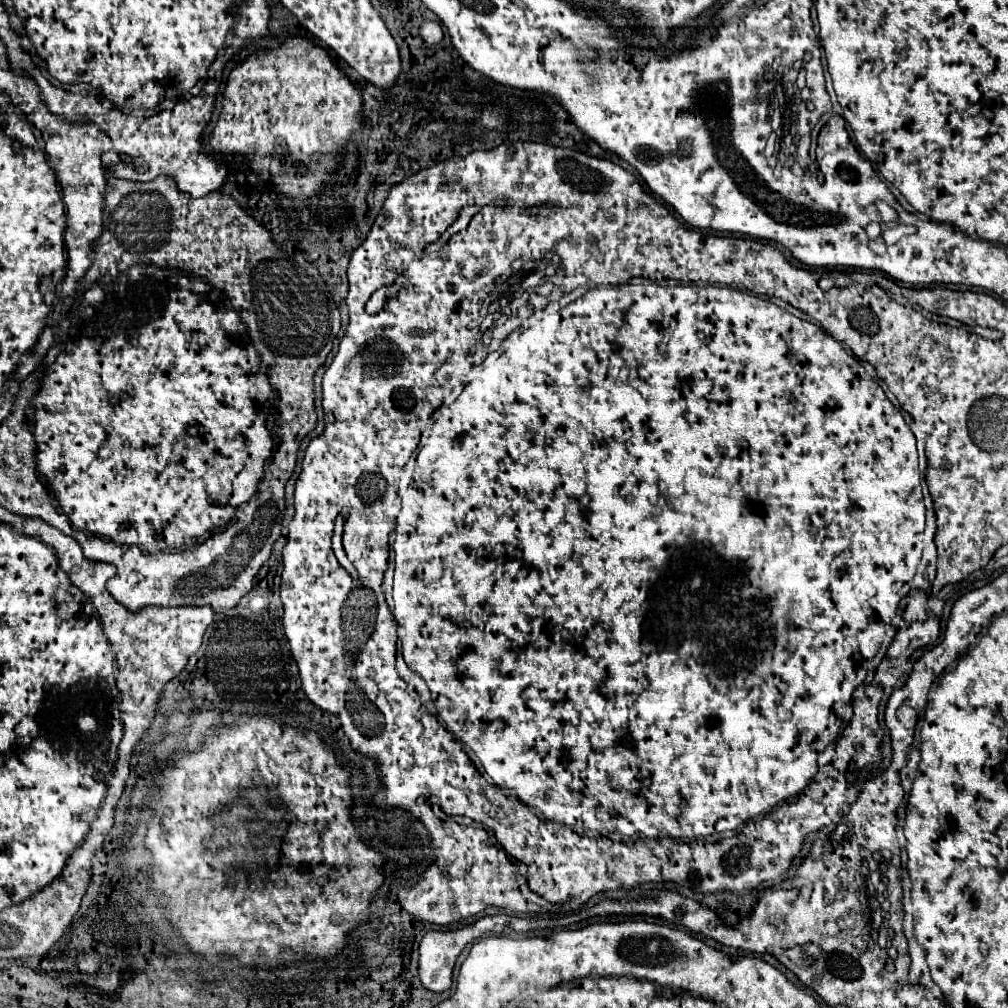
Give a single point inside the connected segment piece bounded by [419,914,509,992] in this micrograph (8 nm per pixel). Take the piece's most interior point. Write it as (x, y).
(438, 951)

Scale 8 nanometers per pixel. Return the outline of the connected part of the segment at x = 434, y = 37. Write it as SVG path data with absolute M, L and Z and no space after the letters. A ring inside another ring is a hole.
M425 21L420 27L420 35L425 44L437 44L443 38L443 30L438 22Z

